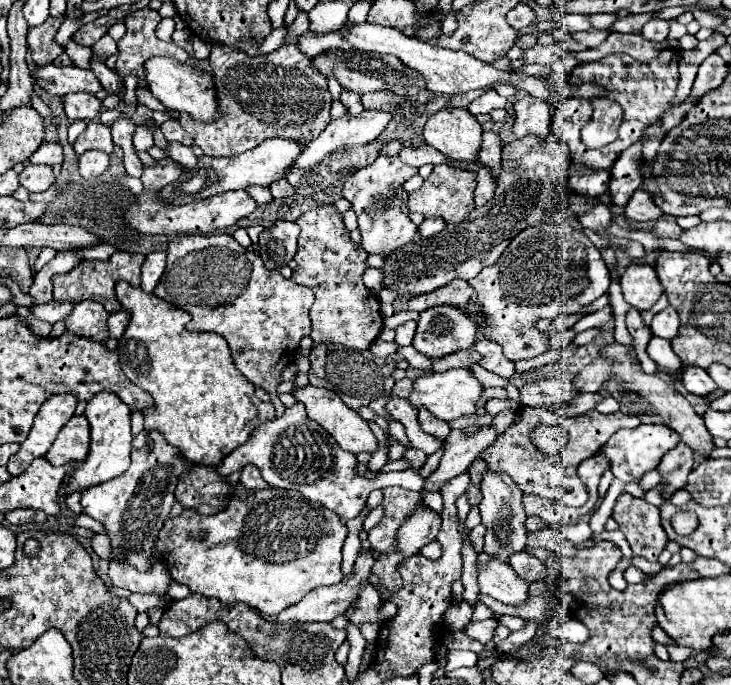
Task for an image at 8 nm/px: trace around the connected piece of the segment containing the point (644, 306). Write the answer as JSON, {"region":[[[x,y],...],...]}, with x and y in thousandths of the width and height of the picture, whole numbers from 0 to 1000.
{"region":[[[888,385],[860,388],[850,403],[850,423],[855,441],[871,453],[888,453],[907,429],[907,418],[896,403],[896,391]]]}

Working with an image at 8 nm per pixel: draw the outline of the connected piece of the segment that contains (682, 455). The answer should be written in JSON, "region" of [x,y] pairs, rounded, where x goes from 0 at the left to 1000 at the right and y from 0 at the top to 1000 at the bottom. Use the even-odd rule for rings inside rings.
{"region":[[[929,645],[918,660],[912,660],[912,666],[907,666],[899,686],[904,692],[904,704],[910,704],[904,721],[912,730],[940,709],[940,695],[948,686],[948,657]]]}

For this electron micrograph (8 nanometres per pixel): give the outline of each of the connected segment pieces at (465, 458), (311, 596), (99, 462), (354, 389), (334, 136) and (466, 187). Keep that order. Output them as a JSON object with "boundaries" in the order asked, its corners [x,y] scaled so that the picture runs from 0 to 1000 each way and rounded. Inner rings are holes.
{"boundaries":[[[[672,622],[655,625],[650,636],[636,636],[631,628],[617,628],[609,642],[609,663],[598,686],[581,701],[579,718],[603,718],[603,709],[617,698],[636,689],[636,683],[655,669],[658,657],[677,645],[677,628]]],[[[491,812],[483,823],[480,841],[469,844],[453,858],[431,858],[409,882],[387,891],[379,908],[453,908],[475,893],[475,888],[491,873],[494,855],[505,850],[510,812]]],[[[135,572],[135,578],[119,587],[116,610],[122,613],[122,625],[124,625],[124,651],[116,674],[100,689],[92,709],[92,721],[105,715],[119,715],[152,698],[160,698],[176,680],[179,642],[182,642],[179,625],[176,625],[176,596],[163,581],[152,578],[152,572]]],[[[431,505],[425,511],[425,540],[423,540],[423,561],[447,566],[458,572],[477,596],[491,596],[491,593],[505,593],[510,584],[529,578],[540,561],[538,555],[538,540],[540,540],[540,526],[538,523],[516,523],[505,511],[491,514],[469,505]]],[[[497,161],[494,166],[472,166],[461,175],[453,175],[453,181],[439,193],[436,201],[431,201],[409,228],[409,236],[404,236],[404,245],[420,245],[425,239],[434,239],[442,234],[442,228],[477,213],[497,213],[508,204],[513,204],[527,184],[535,178],[538,166],[527,161]]],[[[598,239],[590,257],[579,266],[579,272],[560,283],[560,307],[573,309],[581,318],[587,315],[606,315],[611,327],[633,324],[642,309],[650,304],[647,298],[647,277],[650,277],[650,254],[642,248],[628,248],[611,239]]]]}

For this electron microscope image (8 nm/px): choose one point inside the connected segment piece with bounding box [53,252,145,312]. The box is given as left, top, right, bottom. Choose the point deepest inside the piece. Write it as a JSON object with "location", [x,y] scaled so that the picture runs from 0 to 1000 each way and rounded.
{"location":[129,409]}

